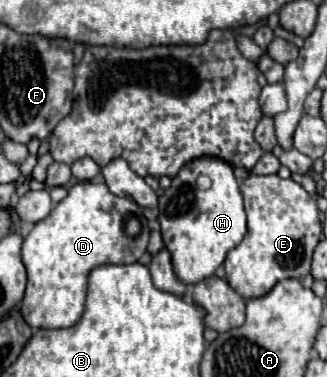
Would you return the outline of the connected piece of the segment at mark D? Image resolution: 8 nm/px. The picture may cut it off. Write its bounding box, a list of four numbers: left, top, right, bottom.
[19,181,147,329]

